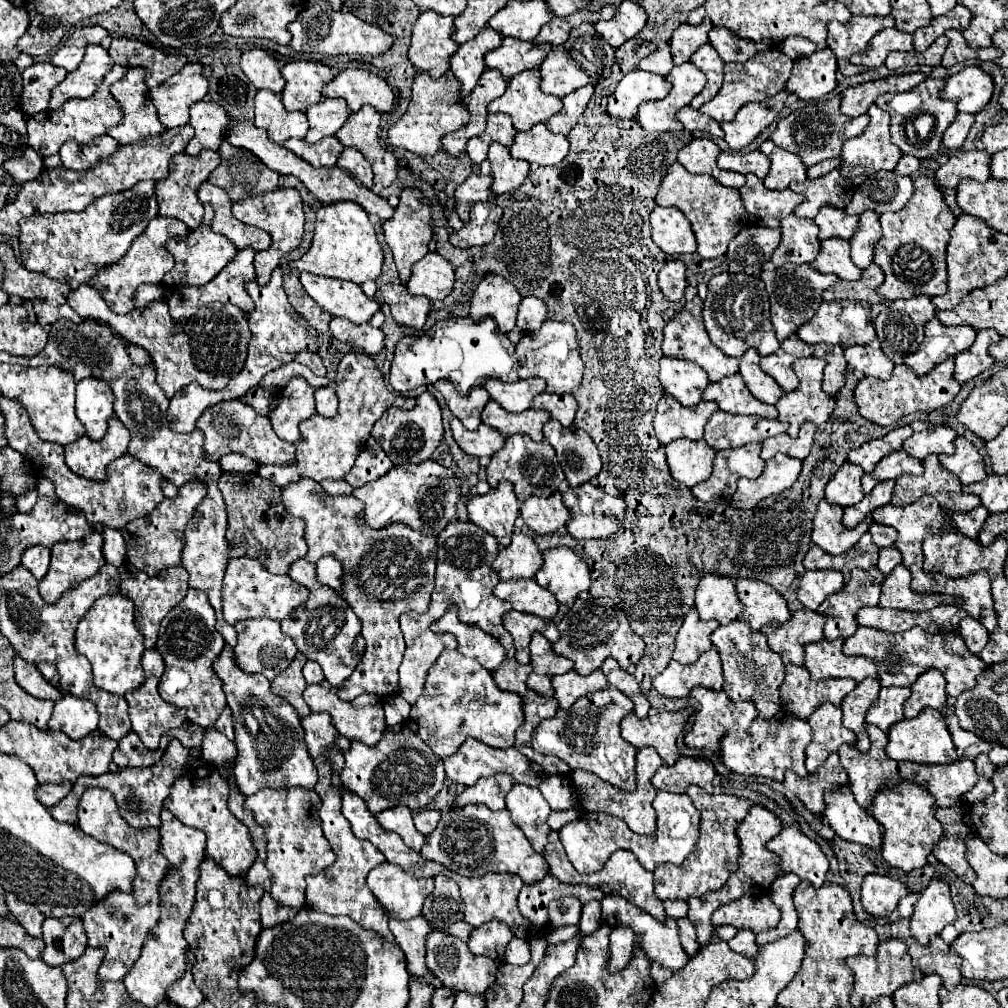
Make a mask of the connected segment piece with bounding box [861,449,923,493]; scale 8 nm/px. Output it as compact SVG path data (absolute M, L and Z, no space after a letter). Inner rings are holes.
M903 449L901 451L895 451L893 455L887 455L883 457L877 467L867 475L863 475L861 479L861 487L863 487L863 493L871 493L871 489L881 483L881 481L887 481L887 479L897 479L905 473L923 473L923 465L921 461L917 461L915 457L907 455Z

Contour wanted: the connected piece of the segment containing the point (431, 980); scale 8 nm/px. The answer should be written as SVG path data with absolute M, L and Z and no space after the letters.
M419 915L409 921L391 919L389 929L391 929L397 945L405 951L407 973L411 977L417 977L421 983L427 983L431 987L441 987L439 979L433 977L433 973L429 973L429 969L425 967L425 953L427 953L425 939L427 939L427 933L431 931L425 917Z

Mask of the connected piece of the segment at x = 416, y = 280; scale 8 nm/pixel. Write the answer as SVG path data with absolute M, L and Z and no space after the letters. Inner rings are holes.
M427 253L415 263L407 281L411 295L425 295L431 301L443 301L453 291L453 267L439 253Z

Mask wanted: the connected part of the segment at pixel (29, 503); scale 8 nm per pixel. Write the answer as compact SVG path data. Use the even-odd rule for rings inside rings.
M33 489L27 493L16 497L16 506L18 512L25 513L31 511L33 505L37 502L37 490Z

